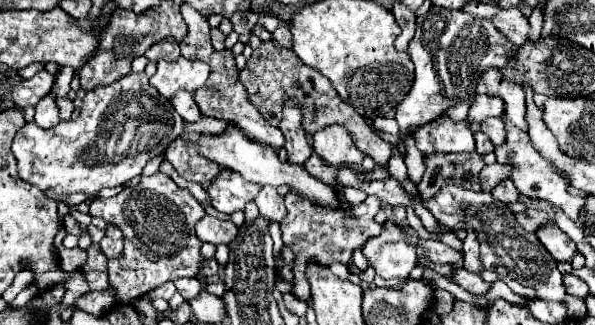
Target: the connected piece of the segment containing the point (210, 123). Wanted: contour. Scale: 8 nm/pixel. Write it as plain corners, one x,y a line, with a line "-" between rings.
204,118
204,122
196,122
196,124
186,124
184,126
184,132
194,132
194,130
200,130
204,134
220,134
222,130
226,130
232,122
226,122
226,120
216,120
216,118

